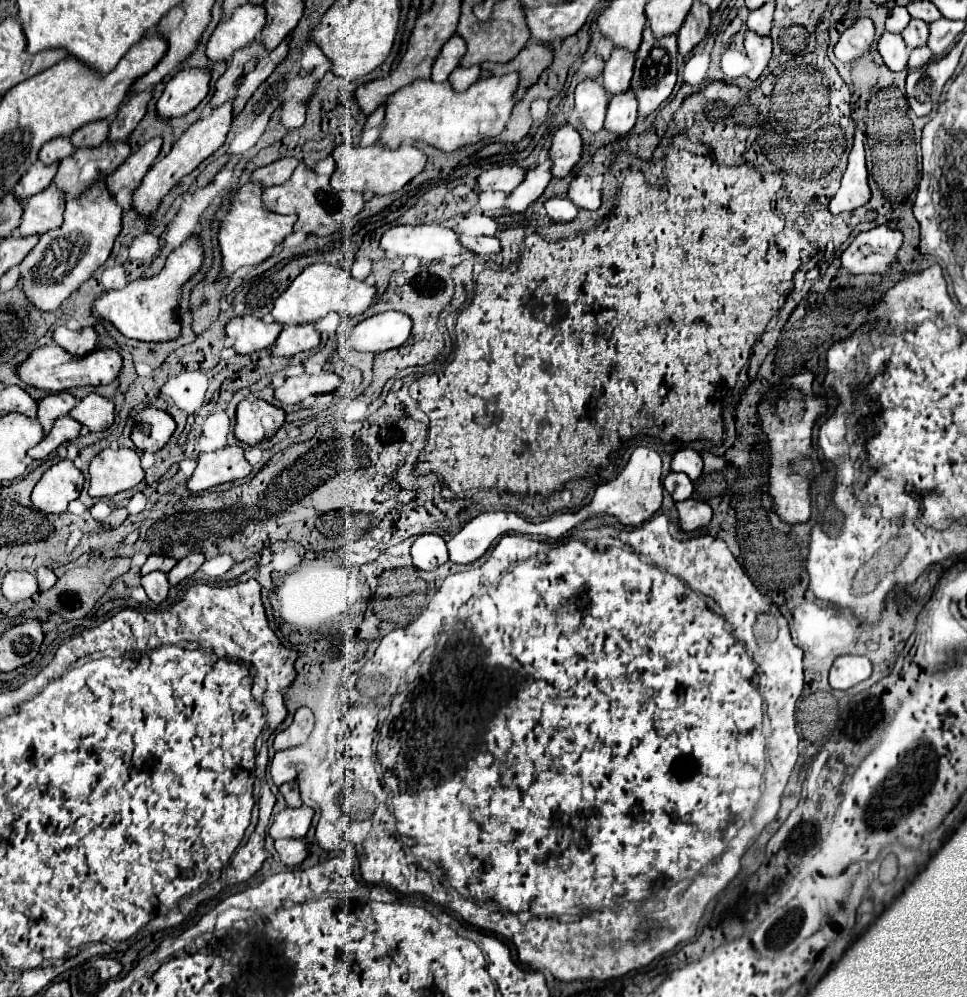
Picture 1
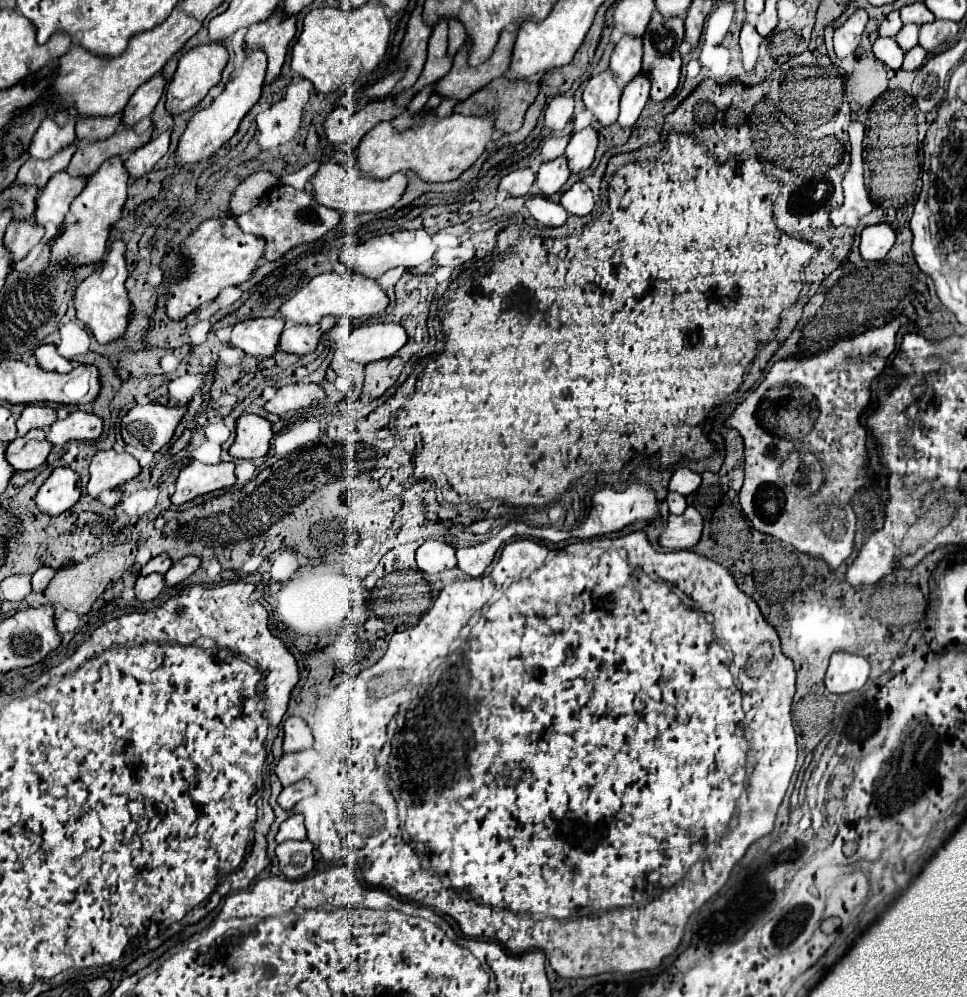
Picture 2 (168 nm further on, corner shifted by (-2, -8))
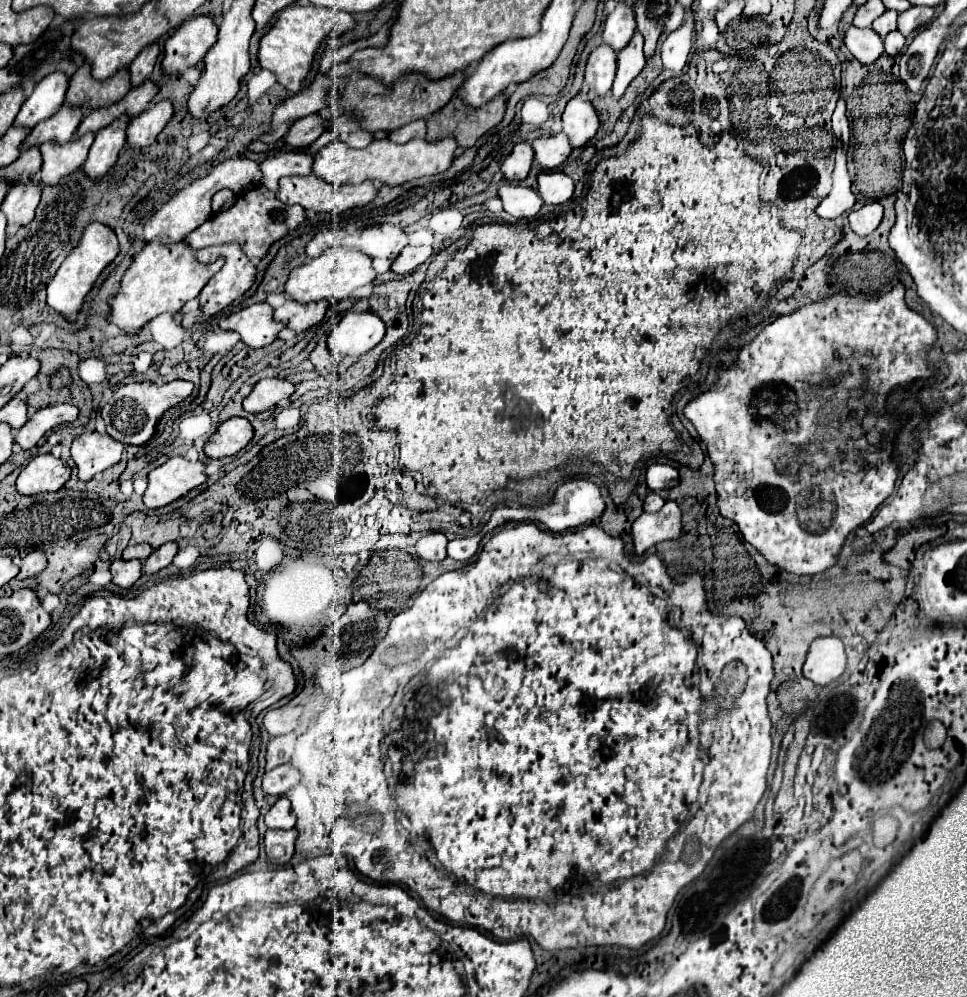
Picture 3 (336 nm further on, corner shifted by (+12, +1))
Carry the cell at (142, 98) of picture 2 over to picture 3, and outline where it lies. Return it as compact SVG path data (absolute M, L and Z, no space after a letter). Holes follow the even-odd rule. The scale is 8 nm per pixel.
M152 44L140 52L140 56L128 66L132 86L140 86L142 82L146 82L150 78L154 64L156 64L156 58L158 58L158 44Z

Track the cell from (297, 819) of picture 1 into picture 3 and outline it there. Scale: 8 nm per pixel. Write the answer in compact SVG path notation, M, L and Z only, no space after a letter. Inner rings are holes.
M280 798L266 814L266 826L268 828L294 828L296 824L296 814L290 808L290 800L288 798Z

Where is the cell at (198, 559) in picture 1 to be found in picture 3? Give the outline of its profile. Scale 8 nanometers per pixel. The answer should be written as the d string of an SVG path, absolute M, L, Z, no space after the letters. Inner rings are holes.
M168 542L168 544L156 548L150 554L150 558L144 560L144 564L142 564L144 566L144 572L146 574L156 574L158 570L170 566L172 564L172 558L176 556L176 552L178 552L178 544L176 542Z

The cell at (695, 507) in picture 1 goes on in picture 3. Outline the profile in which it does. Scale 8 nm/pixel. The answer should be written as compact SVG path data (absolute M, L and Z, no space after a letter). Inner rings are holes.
M666 502L660 512L644 512L632 524L634 552L644 554L660 540L682 536L682 512L676 502Z

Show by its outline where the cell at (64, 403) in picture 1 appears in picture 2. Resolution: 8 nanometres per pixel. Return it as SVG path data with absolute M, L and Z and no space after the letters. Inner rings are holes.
M26 405L20 419L16 421L18 437L26 435L30 429L48 429L56 421L54 409L48 405Z

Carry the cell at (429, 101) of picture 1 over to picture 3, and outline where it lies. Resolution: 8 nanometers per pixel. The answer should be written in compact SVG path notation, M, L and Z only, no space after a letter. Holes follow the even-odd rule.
M448 134L448 138L444 136L432 142L428 142L426 138L412 138L406 144L396 144L390 138L382 138L382 140L374 140L370 146L362 150L350 148L346 142L336 138L314 156L312 172L318 178L324 178L332 184L360 184L370 178L370 180L376 180L378 184L398 186L422 176L446 172L454 162L456 150L458 150L458 144L452 134Z

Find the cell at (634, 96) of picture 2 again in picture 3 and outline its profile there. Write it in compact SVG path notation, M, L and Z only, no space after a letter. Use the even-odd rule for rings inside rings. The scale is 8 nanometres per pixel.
M634 34L632 42L618 54L618 70L616 70L616 78L614 78L614 86L612 86L612 96L616 100L622 98L626 88L630 86L630 82L642 72L642 68L646 64L644 54L642 54L642 44L644 44L644 40L640 38L640 34Z

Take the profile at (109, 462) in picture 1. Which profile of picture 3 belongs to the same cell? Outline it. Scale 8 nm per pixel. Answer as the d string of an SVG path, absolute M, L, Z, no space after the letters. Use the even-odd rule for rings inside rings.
M82 434L72 442L72 458L78 466L80 480L92 480L98 472L120 462L124 444L110 438L108 434Z

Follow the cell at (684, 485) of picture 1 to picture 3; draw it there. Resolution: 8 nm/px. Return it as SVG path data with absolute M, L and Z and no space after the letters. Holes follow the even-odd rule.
M650 492L648 496L646 496L646 500L644 500L644 510L646 512L656 512L656 510L660 510L664 506L664 498L660 496L660 494L656 494L656 492Z

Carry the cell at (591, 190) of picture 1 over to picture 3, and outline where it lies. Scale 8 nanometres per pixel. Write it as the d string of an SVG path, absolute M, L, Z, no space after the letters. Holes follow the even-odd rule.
M560 170L538 174L538 194L546 204L564 204L574 194L574 182Z

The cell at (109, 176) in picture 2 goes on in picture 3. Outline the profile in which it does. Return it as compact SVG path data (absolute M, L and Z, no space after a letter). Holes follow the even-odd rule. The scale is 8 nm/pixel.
M120 118L112 122L112 126L106 126L96 134L88 160L82 166L88 178L100 180L102 176L108 174L108 170L118 160L120 148L126 144L126 128L128 128L128 118Z

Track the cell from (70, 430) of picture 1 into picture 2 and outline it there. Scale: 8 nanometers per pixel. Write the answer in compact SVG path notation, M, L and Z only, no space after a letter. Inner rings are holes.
M32 429L24 437L14 439L8 449L6 449L6 461L16 469L16 471L26 471L26 469L36 469L40 467L48 453L52 451L52 445L46 441L46 431L42 429Z

